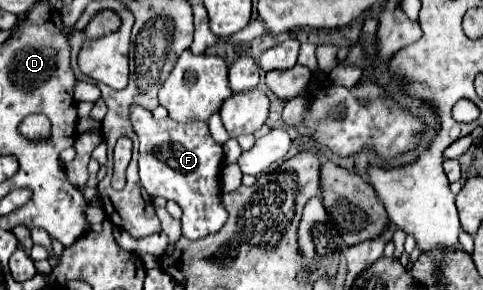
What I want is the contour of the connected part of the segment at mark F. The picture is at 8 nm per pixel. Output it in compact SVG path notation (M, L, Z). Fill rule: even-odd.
M132 105L130 109L130 123L134 133L140 141L140 183L152 197L164 197L172 199L182 207L182 235L186 239L200 239L210 233L216 233L228 219L228 211L222 205L222 167L224 167L224 149L216 141L212 141L212 135L208 131L206 121L190 121L190 123L178 123L170 117L166 119L154 119L150 111L146 111L140 105Z

